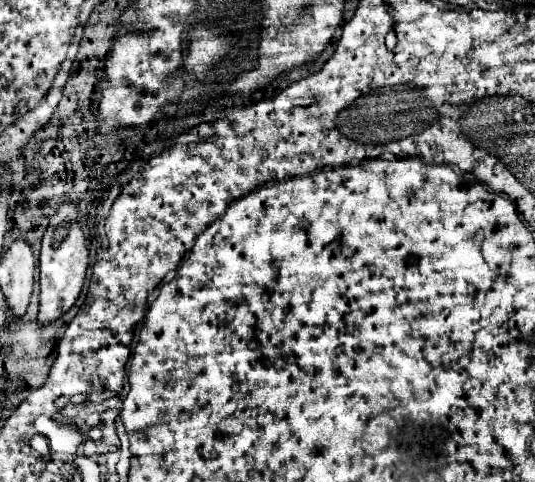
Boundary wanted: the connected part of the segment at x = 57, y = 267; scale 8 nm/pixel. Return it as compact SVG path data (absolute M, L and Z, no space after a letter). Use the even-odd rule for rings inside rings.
M65 201L61 203L57 215L51 219L41 243L41 257L39 257L41 297L39 297L39 315L37 315L39 325L49 325L57 321L65 311L73 307L73 303L81 293L87 265L89 265L87 239L79 223L77 207L71 201Z

